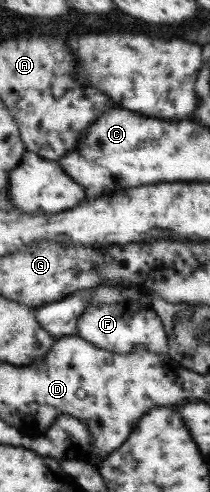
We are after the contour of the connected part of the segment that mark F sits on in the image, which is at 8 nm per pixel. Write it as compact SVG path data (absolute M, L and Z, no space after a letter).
M91 301L85 309L85 313L79 317L78 334L96 347L111 353L125 354L135 351L139 347L164 355L169 355L171 352L168 332L165 332L161 316L147 306Z

